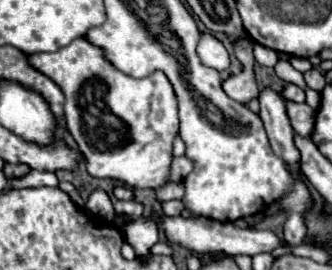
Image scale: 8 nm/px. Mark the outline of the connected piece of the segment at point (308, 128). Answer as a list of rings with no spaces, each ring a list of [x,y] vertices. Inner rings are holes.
[[[286,101],[286,113],[288,113],[288,119],[296,131],[296,135],[300,137],[306,137],[306,139],[312,139],[312,133],[314,133],[314,119],[316,119],[316,113],[312,107],[308,107],[306,103],[294,103],[294,101]]]

